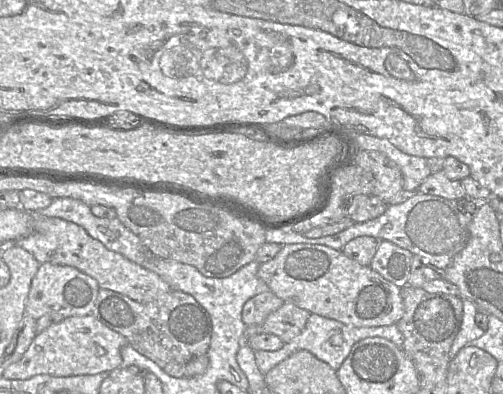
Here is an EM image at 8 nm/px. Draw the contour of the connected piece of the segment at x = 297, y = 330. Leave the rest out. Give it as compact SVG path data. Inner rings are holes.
M285 302L279 309L268 315L261 324L245 325L244 341L260 333L271 333L278 336L284 344L288 343L301 333L310 314L309 311L295 304Z

